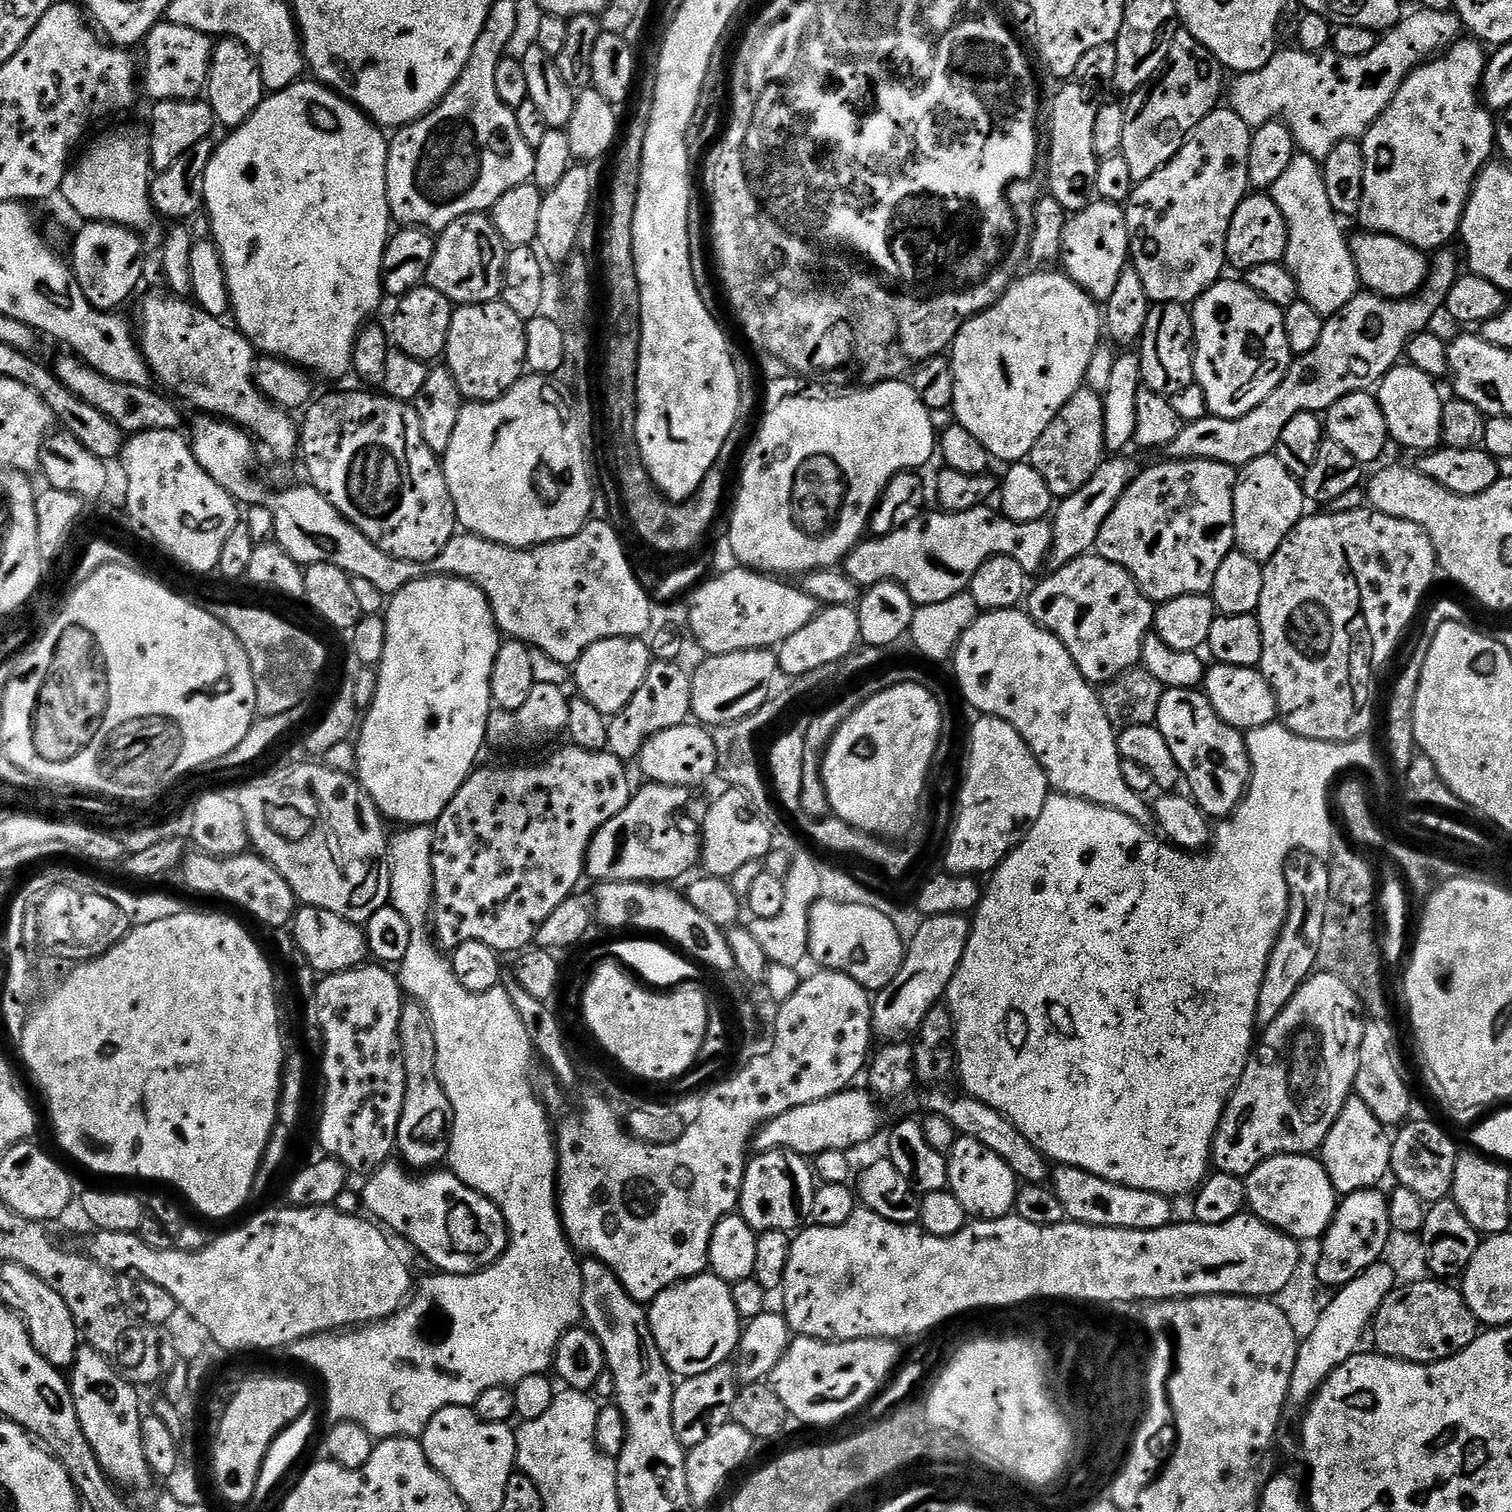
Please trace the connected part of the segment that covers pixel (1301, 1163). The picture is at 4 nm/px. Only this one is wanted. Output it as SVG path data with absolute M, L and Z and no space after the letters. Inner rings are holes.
M1315 1155L1271 1156L1246 1177L1251 1215L1292 1236L1297 1242L1319 1241L1336 1217L1338 1193Z

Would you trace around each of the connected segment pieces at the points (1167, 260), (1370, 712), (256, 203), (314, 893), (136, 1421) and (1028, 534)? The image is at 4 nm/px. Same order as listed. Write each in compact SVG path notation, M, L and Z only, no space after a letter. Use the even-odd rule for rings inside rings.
M1218 106L1209 116L1202 118L1202 122L1198 122L1198 126L1191 132L1188 140L1182 146L1182 150L1178 150L1178 154L1169 164L1162 166L1162 170L1158 170L1158 174L1150 174L1150 178L1146 178L1142 183L1133 187L1127 207L1124 208L1126 226L1128 227L1130 264L1131 267L1138 270L1138 278L1142 278L1142 286L1146 286L1146 294L1151 298L1153 305L1191 305L1203 292L1208 288L1213 288L1217 280L1225 275L1224 268L1226 269L1228 259L1226 254L1226 234L1230 230L1234 210L1238 210L1238 206L1250 192L1248 171L1250 170L1250 142L1252 141L1253 131L1249 124L1242 122L1242 118L1238 118L1238 114L1234 114L1231 106Z
M1365 506L1349 512L1325 511L1325 516L1305 515L1303 520L1297 522L1294 530L1278 546L1276 553L1263 565L1264 581L1262 582L1262 598L1258 602L1254 613L1260 622L1262 630L1262 658L1258 665L1260 673L1270 682L1270 686L1276 695L1276 701L1280 707L1278 713L1279 723L1288 728L1294 734L1298 734L1307 740L1314 742L1330 742L1341 746L1347 745L1350 740L1358 740L1367 737L1372 728L1372 719L1376 716L1376 691L1380 688L1380 675L1400 640L1400 635L1408 628L1408 623L1416 616L1428 587L1432 584L1436 572L1438 576L1438 561L1434 542L1414 522L1406 522L1402 518L1390 518L1390 514L1382 514Z
M304 78L295 84L291 84L286 90L274 92L265 95L264 101L258 106L258 110L254 110L254 114L250 114L241 128L233 128L227 133L221 144L215 145L212 157L210 158L210 166L206 166L206 174L204 175L204 208L206 216L208 212L208 220L212 223L211 239L220 250L220 263L224 265L224 280L228 283L228 298L230 301L230 312L234 319L235 327L249 340L256 349L257 353L266 356L277 356L280 360L288 360L296 365L297 368L303 368L309 373L315 374L317 377L325 376L328 380L340 380L344 375L352 372L352 352L356 349L356 340L359 338L362 329L373 319L372 316L380 308L380 299L385 299L384 291L384 251L388 245L388 238L394 228L392 219L392 211L388 205L388 195L386 194L386 162L388 161L388 145L389 137L382 131L380 125L374 123L365 112L360 111L355 104L351 104L349 100L345 100L343 96L330 88L325 88L319 82L313 82L311 79Z
M305 762L278 772L277 776L260 776L250 781L238 793L242 814L246 814L251 847L270 861L282 878L286 878L301 905L330 910L330 914L338 914L361 926L367 925L368 919L389 903L392 877L392 861L388 858L390 836L384 833L385 821L376 809L376 803L366 794L361 795L359 783L349 773L335 772L320 762ZM358 794L361 795L360 824L356 820L344 820L340 828L331 824L328 815L332 812L332 803L348 804L352 796Z
M87 1346L76 1351L76 1362L70 1369L70 1387L86 1442L90 1442L108 1479L125 1489L142 1487L150 1480L150 1473L146 1450L142 1450L142 1411L136 1393L139 1391L124 1379L111 1360Z
M983 506L965 512L948 512L943 510L936 510L929 514L925 520L912 520L909 524L901 523L892 529L892 532L886 533L884 536L875 538L865 538L856 545L856 549L846 557L842 565L842 571L847 574L854 581L855 584L860 585L861 589L867 590L876 584L881 584L887 580L892 580L896 584L900 584L905 590L906 594L910 594L913 604L919 606L922 604L937 604L938 602L946 602L950 598L961 595L971 585L974 574L978 574L978 566L982 566L992 556L1009 556L1014 558L1014 562L1018 562L1022 566L1022 570L1029 574L1035 574L1043 564L1049 563L1052 554L1052 526L1047 519L1039 520L1038 522L1014 522L1010 518L1006 518L1004 513L992 506Z

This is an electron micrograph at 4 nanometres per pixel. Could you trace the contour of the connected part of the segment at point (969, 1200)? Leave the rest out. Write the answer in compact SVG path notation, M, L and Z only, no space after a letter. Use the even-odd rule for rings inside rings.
M960 1136L948 1158L948 1188L962 1202L969 1217L978 1220L997 1220L1009 1215L1016 1207L1018 1177L994 1150L982 1146L969 1136Z

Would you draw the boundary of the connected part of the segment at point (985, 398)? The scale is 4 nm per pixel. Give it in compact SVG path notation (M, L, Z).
M1032 270L1028 272L1029 276L1021 275L992 308L986 309L980 315L976 315L974 319L964 323L950 349L950 359L954 370L954 398L951 411L954 413L955 423L970 430L970 434L974 434L974 438L978 438L978 442L982 442L989 457L996 459L997 456L998 459L1004 460L1003 462L1020 462L1031 457L1034 442L1038 442L1038 438L1042 438L1042 430L1046 430L1046 426L1050 426L1050 422L1054 422L1058 410L1062 410L1062 406L1066 406L1066 402L1070 402L1070 398L1074 398L1077 390L1085 387L1084 379L1086 370L1090 367L1090 358L1094 358L1094 350L1102 342L1101 305L1093 300L1090 294L1086 294L1086 290L1078 287L1063 271L1052 271L1056 270Z

